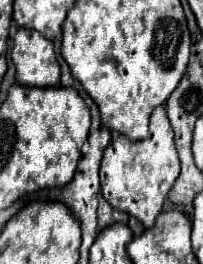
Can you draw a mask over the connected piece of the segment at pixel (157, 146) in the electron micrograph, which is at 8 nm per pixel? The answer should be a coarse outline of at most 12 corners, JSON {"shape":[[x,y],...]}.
{"shape":[[165,106],[147,138],[111,138],[101,192],[115,210],[155,224],[179,176]]}

